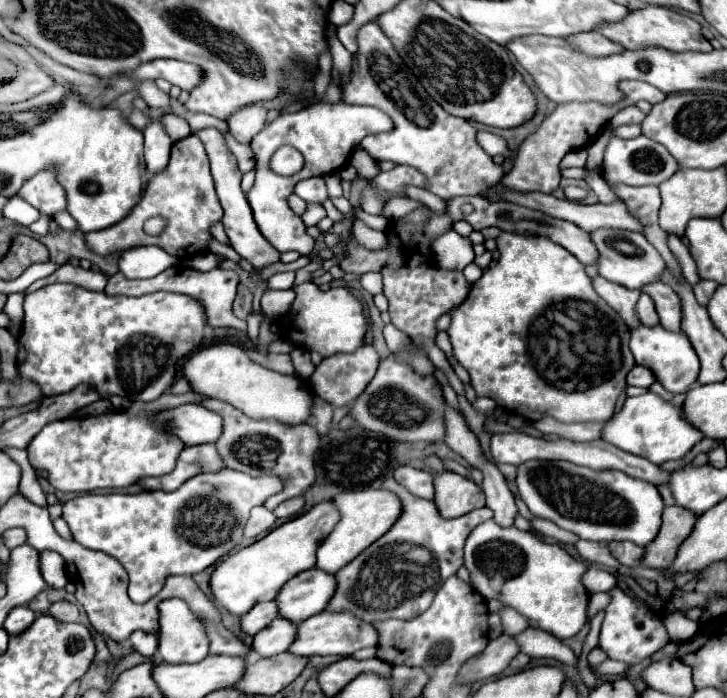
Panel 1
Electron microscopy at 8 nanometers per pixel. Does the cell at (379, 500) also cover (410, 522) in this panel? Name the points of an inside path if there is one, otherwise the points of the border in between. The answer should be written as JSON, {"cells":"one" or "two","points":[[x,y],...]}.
{"cells":"two","points":[[372,544],[384,536],[384,534],[387,534],[400,519],[400,516],[403,515],[403,504],[400,497],[395,492],[381,487]]}

